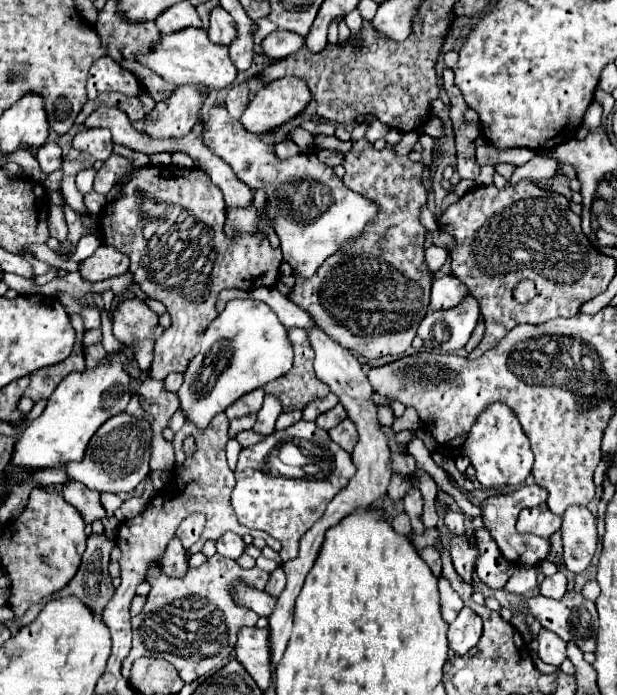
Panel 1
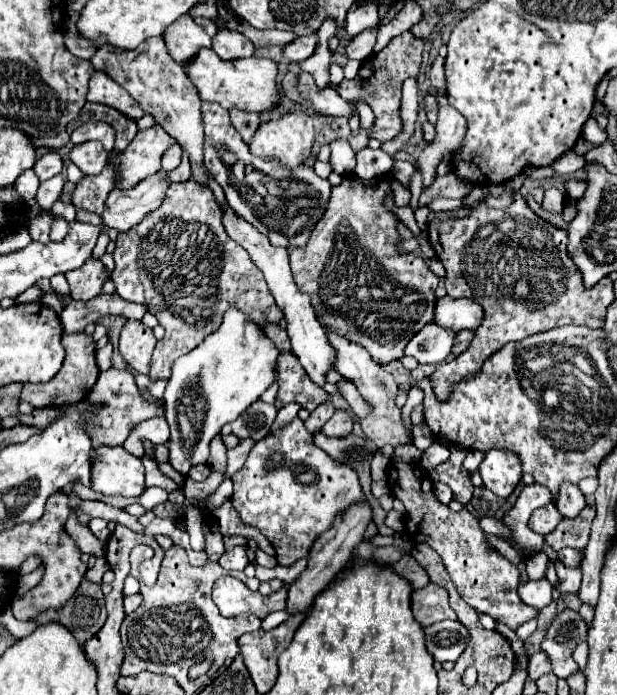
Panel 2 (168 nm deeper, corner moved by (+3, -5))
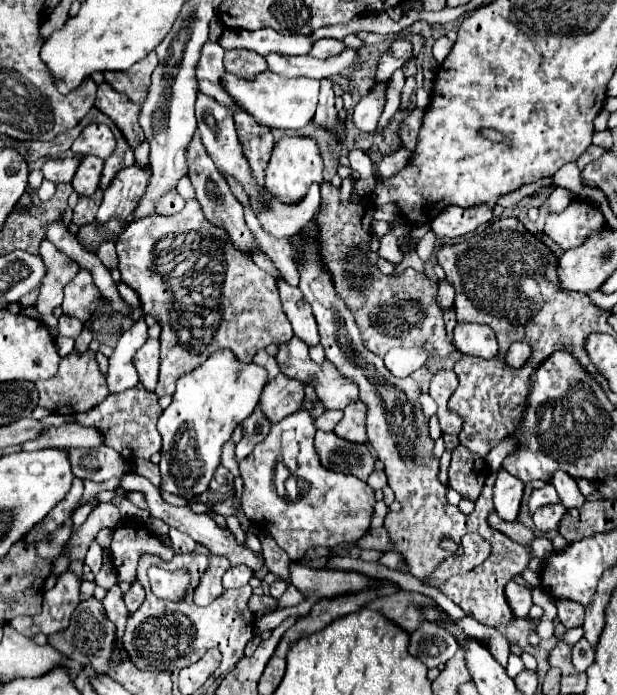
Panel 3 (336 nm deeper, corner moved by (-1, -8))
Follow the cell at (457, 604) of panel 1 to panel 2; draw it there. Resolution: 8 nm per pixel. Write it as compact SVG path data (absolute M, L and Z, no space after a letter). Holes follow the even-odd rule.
M433 583L421 589L413 589L411 611L413 611L415 621L423 627L437 623L437 621L445 621L445 619L457 619L455 611L449 607L447 591Z

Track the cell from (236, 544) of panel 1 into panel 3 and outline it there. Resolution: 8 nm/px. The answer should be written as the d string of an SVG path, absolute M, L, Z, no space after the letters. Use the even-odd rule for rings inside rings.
M231 566L223 576L223 586L225 588L245 586L251 576L253 576L253 570L249 570L247 566Z

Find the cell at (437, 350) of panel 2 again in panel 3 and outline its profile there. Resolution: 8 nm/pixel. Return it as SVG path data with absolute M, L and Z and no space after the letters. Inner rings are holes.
M419 346L419 348L393 348L385 354L385 366L391 370L391 374L395 374L399 378L405 378L411 372L419 370L421 366L425 366L431 356L433 354L425 346Z

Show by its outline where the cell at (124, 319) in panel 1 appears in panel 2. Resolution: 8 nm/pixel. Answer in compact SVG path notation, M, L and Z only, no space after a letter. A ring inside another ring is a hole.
M127 321L121 331L119 351L123 359L141 375L149 373L151 367L151 353L155 347L153 329L145 327L141 321Z

